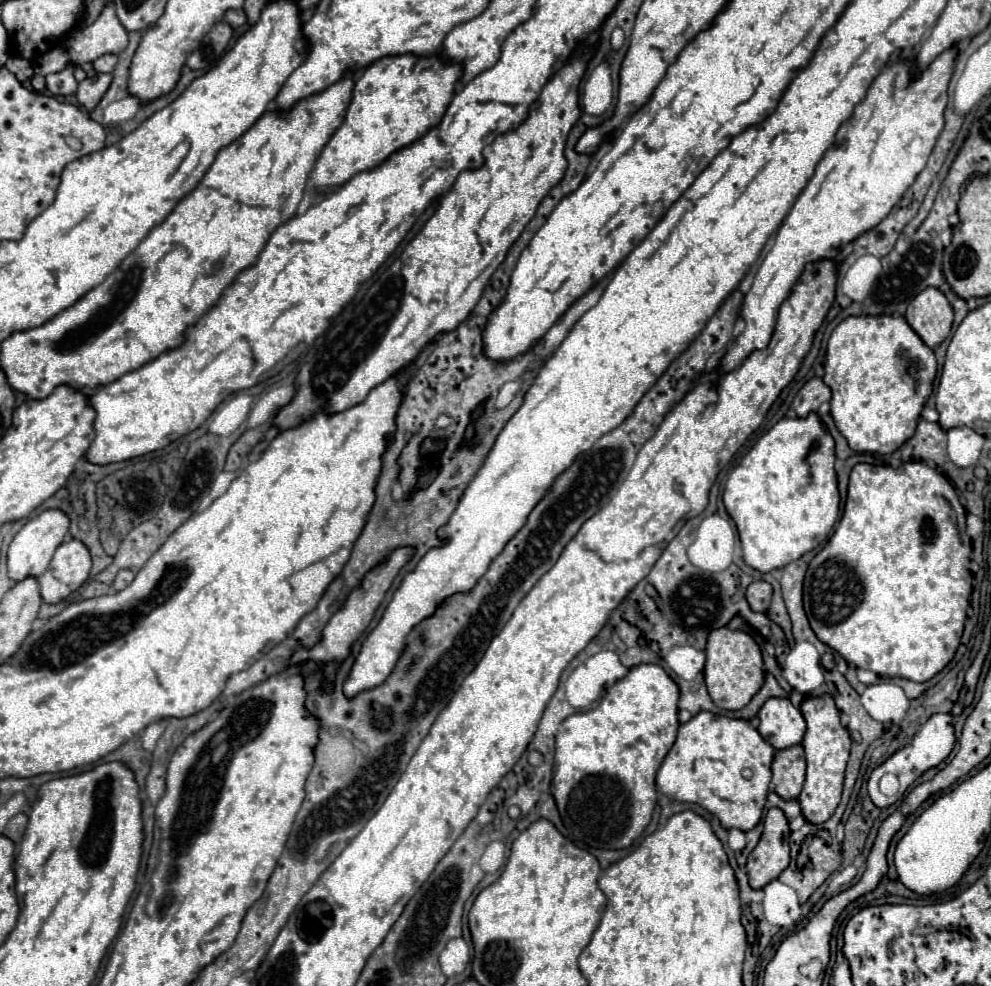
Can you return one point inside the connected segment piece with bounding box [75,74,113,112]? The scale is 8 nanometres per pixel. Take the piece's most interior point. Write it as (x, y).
(91, 90)

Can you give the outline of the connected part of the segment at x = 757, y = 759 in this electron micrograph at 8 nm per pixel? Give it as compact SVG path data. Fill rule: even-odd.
M699 712L693 716L687 724L679 726L677 742L665 756L661 768L657 770L657 790L677 802L693 802L715 814L725 830L739 828L743 832L751 830L763 814L763 806L767 800L769 784L771 784L771 758L775 756L775 750L769 742L763 740L763 736L757 732L757 728L751 726L747 720L717 716L711 712Z

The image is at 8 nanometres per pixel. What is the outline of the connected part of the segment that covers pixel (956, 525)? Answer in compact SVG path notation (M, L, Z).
M909 460L909 462L901 464L899 468L857 464L851 470L849 494L847 494L840 520L829 538L829 542L825 544L825 548L809 564L809 570L805 576L805 586L803 586L803 606L805 606L809 624L811 624L813 632L817 634L817 638L823 644L827 644L829 648L833 648L835 652L839 652L847 660L849 666L865 668L879 676L927 682L951 662L951 658L955 656L955 650L961 642L967 608L969 608L969 598L971 598L969 562L971 562L971 538L965 532L965 510L959 502L955 488L941 472L927 466L925 462L915 462L915 460Z

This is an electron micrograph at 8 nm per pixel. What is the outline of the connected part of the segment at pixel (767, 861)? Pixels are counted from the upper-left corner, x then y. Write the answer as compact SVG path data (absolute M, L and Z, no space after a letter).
M779 808L765 814L765 828L759 844L747 858L749 886L759 890L775 880L789 866L789 822Z

